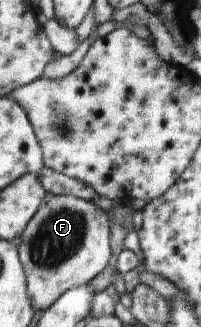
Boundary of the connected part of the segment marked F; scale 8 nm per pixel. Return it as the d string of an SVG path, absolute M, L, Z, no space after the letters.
M55 195L41 207L22 235L21 260L29 275L29 294L35 310L50 309L67 291L89 285L110 265L114 255L112 223L107 209L74 195Z

